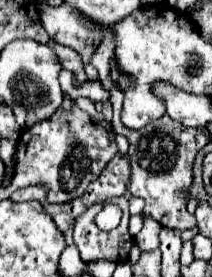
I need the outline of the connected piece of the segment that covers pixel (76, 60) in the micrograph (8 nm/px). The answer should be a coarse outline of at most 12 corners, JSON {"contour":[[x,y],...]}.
{"contour":[[49,46],[59,54],[63,68],[75,76],[77,86],[87,80],[81,56],[67,46]]}

